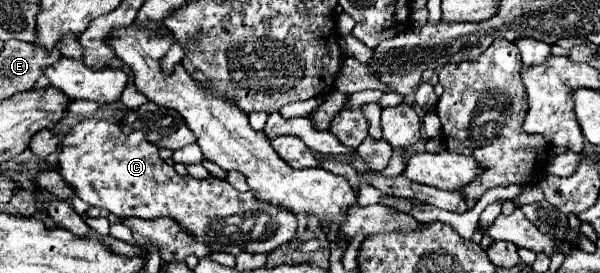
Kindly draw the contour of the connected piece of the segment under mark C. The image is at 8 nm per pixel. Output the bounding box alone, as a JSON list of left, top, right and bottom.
[58,118,296,254]

